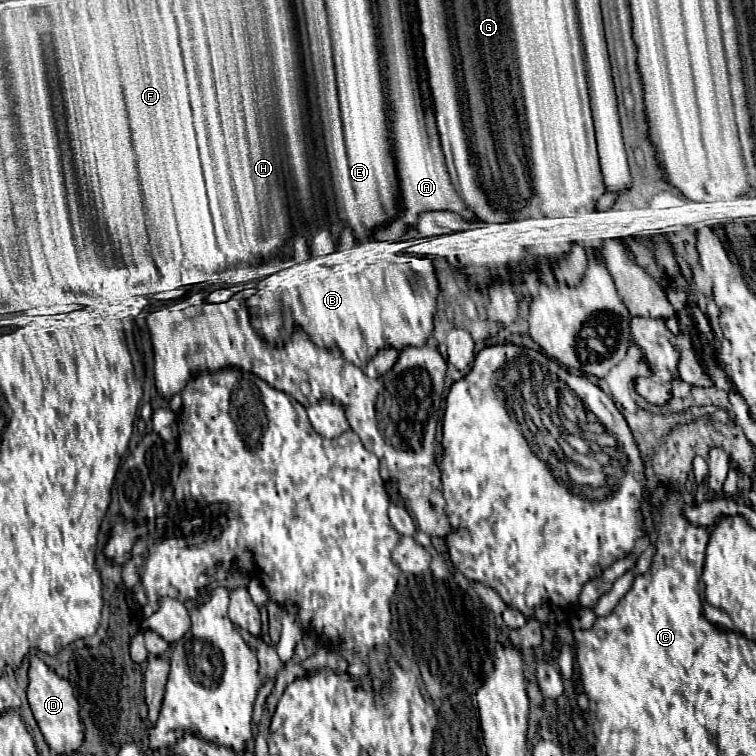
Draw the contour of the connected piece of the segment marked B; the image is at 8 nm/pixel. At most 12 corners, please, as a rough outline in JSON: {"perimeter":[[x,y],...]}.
{"perimeter":[[369,241],[257,283],[255,331],[295,325],[365,369],[423,347],[431,257]]}

